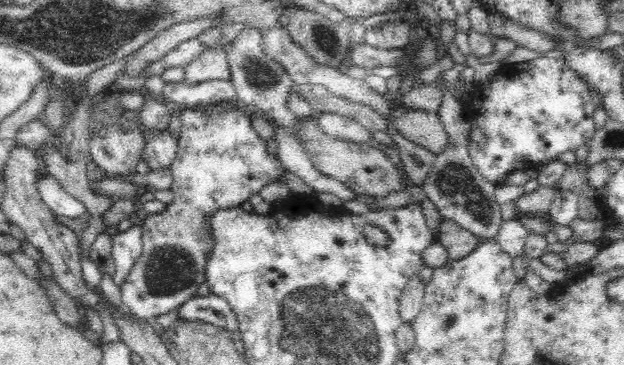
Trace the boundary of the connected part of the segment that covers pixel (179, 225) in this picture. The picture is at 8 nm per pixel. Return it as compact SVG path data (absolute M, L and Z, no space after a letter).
M201 108L183 109L179 116L180 136L177 140L177 156L171 162L173 173L172 187L174 199L161 213L149 214L141 224L143 232L143 252L133 265L133 270L121 284L122 303L129 307L139 319L156 318L185 304L196 296L196 292L206 282L207 262L215 242L212 238L210 221L213 213L222 209L240 207L251 194L284 176L286 168L278 157L267 151L267 141L261 139L251 127L251 118L241 111L222 112L207 115Z

